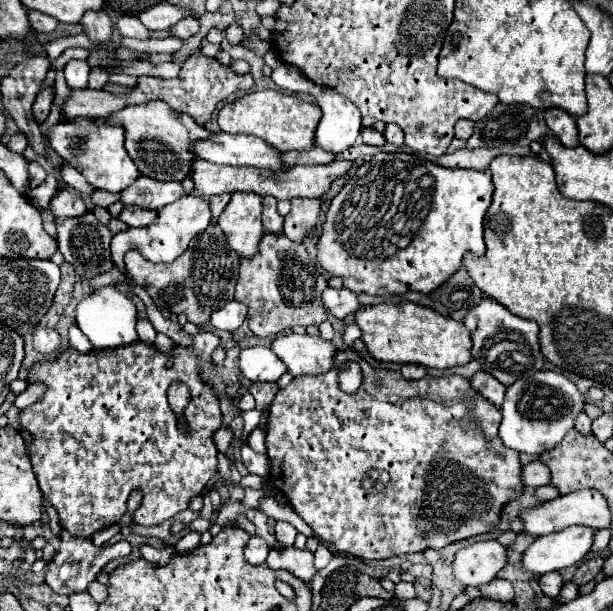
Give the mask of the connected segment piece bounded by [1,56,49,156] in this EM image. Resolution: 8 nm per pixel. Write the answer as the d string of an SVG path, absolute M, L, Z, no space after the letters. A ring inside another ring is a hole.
M33 56L29 58L29 64L15 66L1 80L1 96L5 112L15 120L19 130L27 136L29 146L39 156L47 156L47 144L43 142L39 124L31 116L31 106L47 72L49 72L49 58Z

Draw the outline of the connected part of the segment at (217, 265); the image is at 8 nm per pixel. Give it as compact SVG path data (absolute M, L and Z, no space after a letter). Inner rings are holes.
M211 224L207 230L197 234L189 248L171 264L155 264L143 260L143 256L133 250L125 254L125 266L129 276L145 286L159 310L169 310L171 314L185 314L193 324L205 324L207 316L221 308L225 302L233 300L235 284L237 284L237 270L239 270L239 256L229 248L225 234L221 232L219 224Z

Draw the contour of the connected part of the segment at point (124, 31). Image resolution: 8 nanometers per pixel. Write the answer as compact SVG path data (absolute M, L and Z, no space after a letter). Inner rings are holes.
M121 16L115 22L115 28L119 30L121 36L129 36L129 38L149 38L149 30L139 22L137 16Z

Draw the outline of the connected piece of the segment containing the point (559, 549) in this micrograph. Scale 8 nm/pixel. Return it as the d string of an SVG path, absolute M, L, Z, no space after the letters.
M569 526L561 532L539 536L523 554L525 570L533 574L547 574L579 564L593 546L595 528Z

